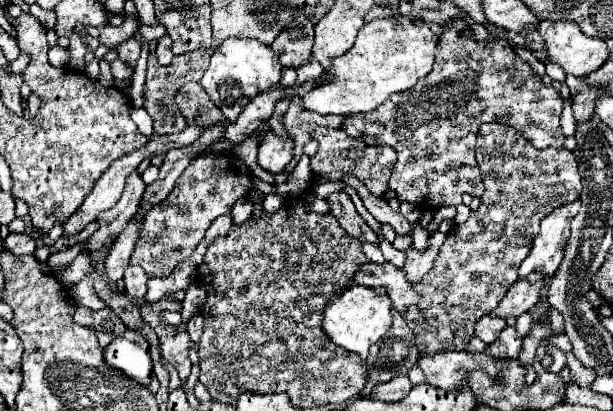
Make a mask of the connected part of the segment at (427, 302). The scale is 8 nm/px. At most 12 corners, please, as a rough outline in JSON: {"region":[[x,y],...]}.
{"region":[[479,129],[481,205],[419,283],[367,263],[419,355],[463,351],[533,235],[581,195],[573,151]]}

